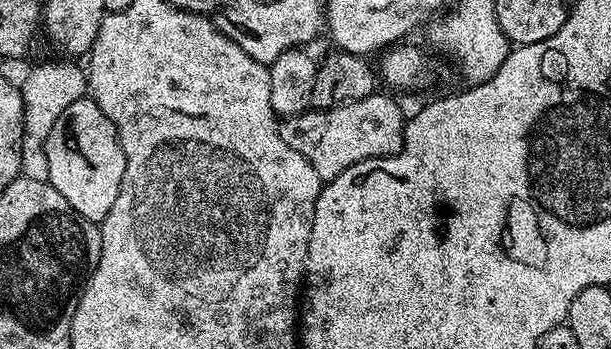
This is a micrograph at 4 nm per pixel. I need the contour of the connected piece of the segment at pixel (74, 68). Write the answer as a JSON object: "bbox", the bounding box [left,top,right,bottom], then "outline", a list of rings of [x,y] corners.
{"bbox":[19,59,87,182],"outline":[[[64,59],[49,61],[47,64],[37,64],[25,76],[25,81],[20,81],[19,87],[21,97],[25,103],[25,125],[23,126],[23,142],[21,143],[21,170],[20,175],[27,178],[35,178],[35,182],[43,182],[49,179],[47,174],[47,137],[51,134],[51,126],[55,126],[55,121],[71,102],[82,99],[87,92],[87,72],[80,63],[68,62]]]}

